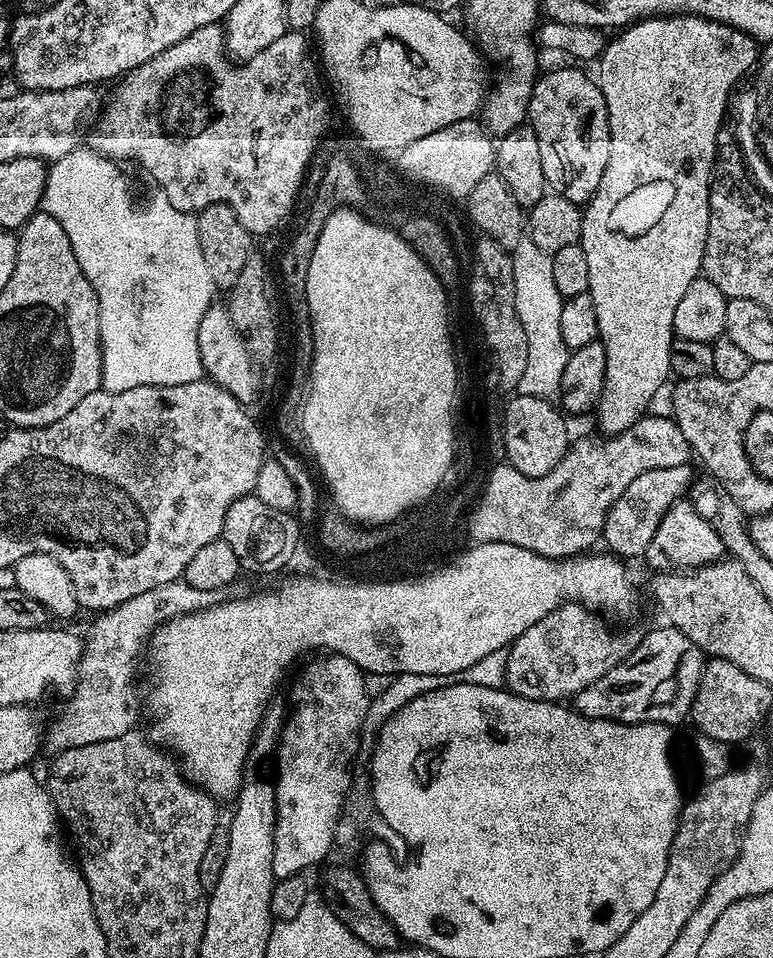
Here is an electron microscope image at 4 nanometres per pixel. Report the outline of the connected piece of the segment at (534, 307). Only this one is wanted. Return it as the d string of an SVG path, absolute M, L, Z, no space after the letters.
M525 238L518 242L516 248L511 249L511 254L514 262L514 306L518 310L522 330L526 330L528 351L526 374L522 374L515 391L521 396L552 400L562 386L562 374L566 370L570 351L562 339L558 322L566 298L558 294L558 286L554 283L554 266L550 253Z

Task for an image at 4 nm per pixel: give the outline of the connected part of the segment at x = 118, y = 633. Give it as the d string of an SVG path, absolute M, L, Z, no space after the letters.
M183 578L174 582L166 582L166 586L154 586L154 590L146 590L146 594L134 594L117 608L101 611L100 616L92 624L92 633L83 645L80 653L80 670L76 678L76 686L72 689L64 709L52 720L52 725L46 728L46 748L52 754L59 754L77 748L90 746L90 742L110 742L110 738L122 738L122 734L133 731L137 727L136 719L142 716L142 700L136 697L136 684L132 679L136 676L136 659L140 651L145 651L150 637L165 620L173 620L176 616L185 616L187 612L197 612L199 608L207 608L213 603L213 593L206 590L194 590Z

